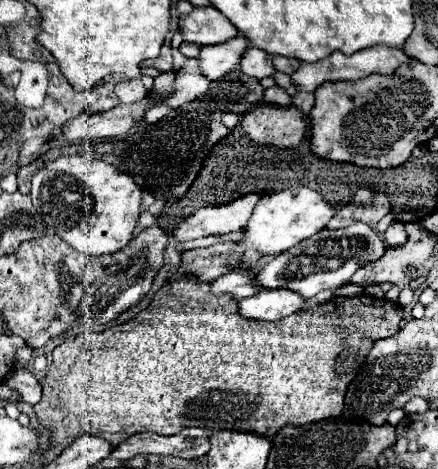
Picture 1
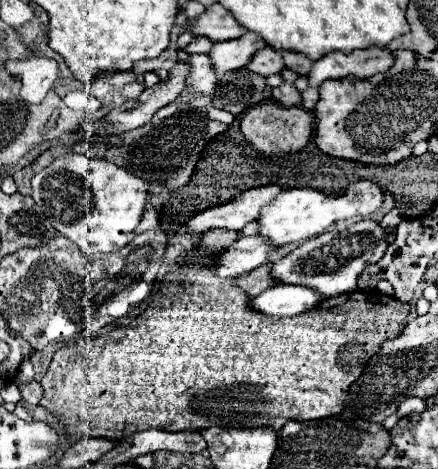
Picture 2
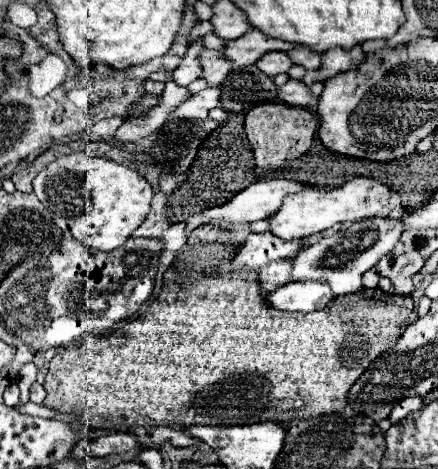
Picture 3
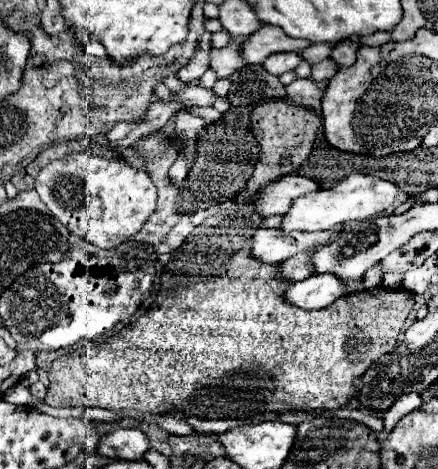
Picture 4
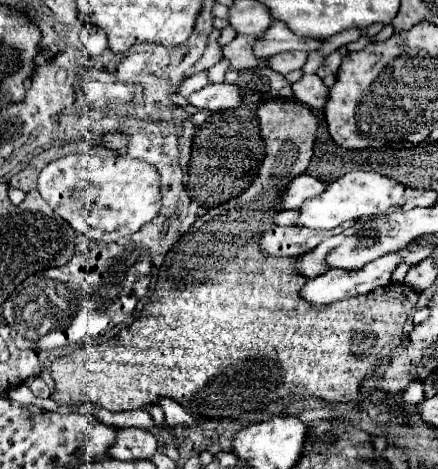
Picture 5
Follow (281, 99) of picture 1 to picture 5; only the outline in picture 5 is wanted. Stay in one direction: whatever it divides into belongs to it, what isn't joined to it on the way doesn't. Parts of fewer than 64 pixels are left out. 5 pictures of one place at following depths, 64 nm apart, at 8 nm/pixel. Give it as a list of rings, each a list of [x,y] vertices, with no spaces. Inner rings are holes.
[[[304,74],[296,84],[292,84],[292,92],[294,100],[316,110],[322,110],[328,100],[328,86],[324,86],[316,74]]]

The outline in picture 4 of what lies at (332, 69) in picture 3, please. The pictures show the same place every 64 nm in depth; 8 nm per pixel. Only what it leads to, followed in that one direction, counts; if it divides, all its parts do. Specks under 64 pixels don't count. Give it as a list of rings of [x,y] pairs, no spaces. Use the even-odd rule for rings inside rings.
[[[340,42],[334,46],[330,52],[330,60],[342,68],[342,66],[352,66],[356,62],[356,50],[360,48],[358,42]]]

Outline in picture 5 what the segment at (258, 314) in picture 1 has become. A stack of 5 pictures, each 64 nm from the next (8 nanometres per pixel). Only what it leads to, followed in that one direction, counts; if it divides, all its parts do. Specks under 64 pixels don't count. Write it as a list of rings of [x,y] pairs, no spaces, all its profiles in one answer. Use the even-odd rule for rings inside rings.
[[[390,254],[374,260],[372,264],[366,264],[362,270],[354,270],[354,272],[326,270],[324,274],[310,278],[300,288],[300,296],[312,306],[324,306],[358,294],[368,294],[374,288],[388,286],[390,274],[398,264],[400,264],[400,256]]]

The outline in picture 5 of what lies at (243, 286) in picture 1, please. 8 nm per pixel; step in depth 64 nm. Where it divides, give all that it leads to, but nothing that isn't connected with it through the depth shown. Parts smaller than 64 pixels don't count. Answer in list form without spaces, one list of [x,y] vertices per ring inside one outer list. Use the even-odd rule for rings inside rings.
[[[322,242],[320,246],[316,246],[314,250],[298,256],[296,260],[296,272],[300,272],[302,276],[310,278],[310,276],[316,276],[316,274],[322,274],[328,266],[324,264],[324,258],[326,258],[326,252],[330,248],[330,242]]]

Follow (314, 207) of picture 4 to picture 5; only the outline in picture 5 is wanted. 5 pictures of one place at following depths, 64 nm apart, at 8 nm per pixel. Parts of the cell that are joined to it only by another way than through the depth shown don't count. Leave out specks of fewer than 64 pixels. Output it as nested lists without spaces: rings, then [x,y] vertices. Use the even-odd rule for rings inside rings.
[[[354,170],[336,182],[328,184],[328,188],[320,194],[314,196],[312,200],[306,200],[298,208],[298,222],[296,226],[306,226],[312,230],[332,230],[338,224],[346,220],[358,220],[358,218],[368,218],[368,216],[380,216],[398,206],[398,202],[404,196],[404,186],[398,184],[394,178],[380,176],[376,172],[364,172],[364,170]]]

